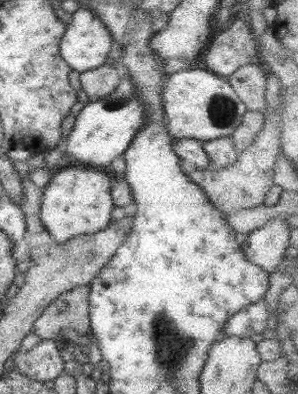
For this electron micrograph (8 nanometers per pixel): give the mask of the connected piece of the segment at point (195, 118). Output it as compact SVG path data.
M184 69L172 73L162 83L160 97L169 136L200 140L202 143L231 137L242 123L247 110L226 78L207 69Z

